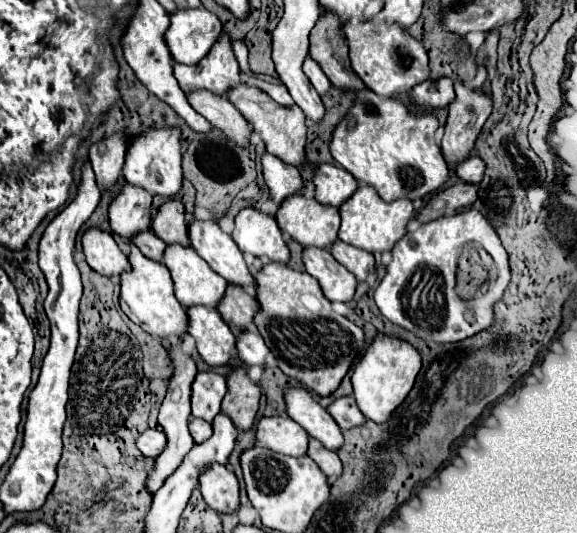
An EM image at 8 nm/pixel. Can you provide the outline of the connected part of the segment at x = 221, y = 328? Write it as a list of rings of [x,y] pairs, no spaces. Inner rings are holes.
[[[192,306],[186,308],[188,332],[196,340],[196,350],[210,366],[222,366],[230,360],[236,338],[216,308]]]

